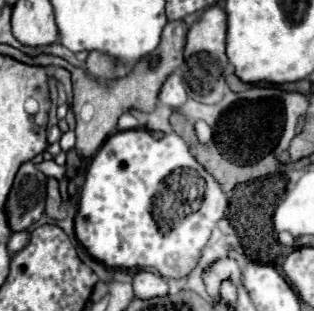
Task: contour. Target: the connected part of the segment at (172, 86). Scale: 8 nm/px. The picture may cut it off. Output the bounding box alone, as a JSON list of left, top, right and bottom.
[158,73,188,109]

